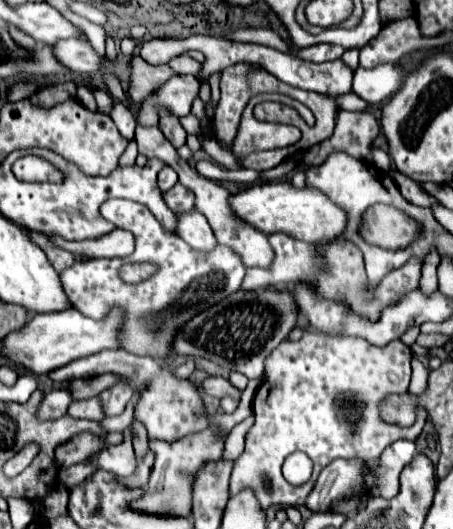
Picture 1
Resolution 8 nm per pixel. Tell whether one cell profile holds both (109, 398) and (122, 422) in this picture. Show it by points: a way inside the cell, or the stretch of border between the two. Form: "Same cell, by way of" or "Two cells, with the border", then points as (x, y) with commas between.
Two cells, with the border (106, 417), (117, 417), (118, 415), (120, 415), (125, 410), (127, 404), (131, 400), (134, 393), (134, 389)

